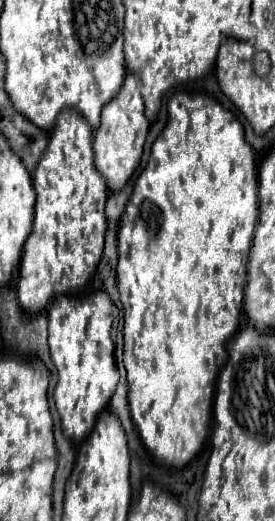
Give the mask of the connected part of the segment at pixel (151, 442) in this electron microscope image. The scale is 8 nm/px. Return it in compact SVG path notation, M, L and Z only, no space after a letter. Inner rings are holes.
M212 97L204 99L188 99L188 101L172 101L170 119L162 135L152 145L152 155L146 169L134 183L134 191L130 201L126 203L126 211L120 219L118 227L118 267L116 267L116 285L120 291L120 301L124 305L124 365L128 371L128 405L130 417L140 433L144 447L162 463L184 467L188 465L204 445L208 425L212 421L212 401L216 377L222 369L222 359L228 357L226 345L238 331L240 313L243 311L244 285L246 285L246 269L248 269L248 253L254 239L254 227L258 217L258 175L252 147L244 139L244 129L234 115L224 109Z

